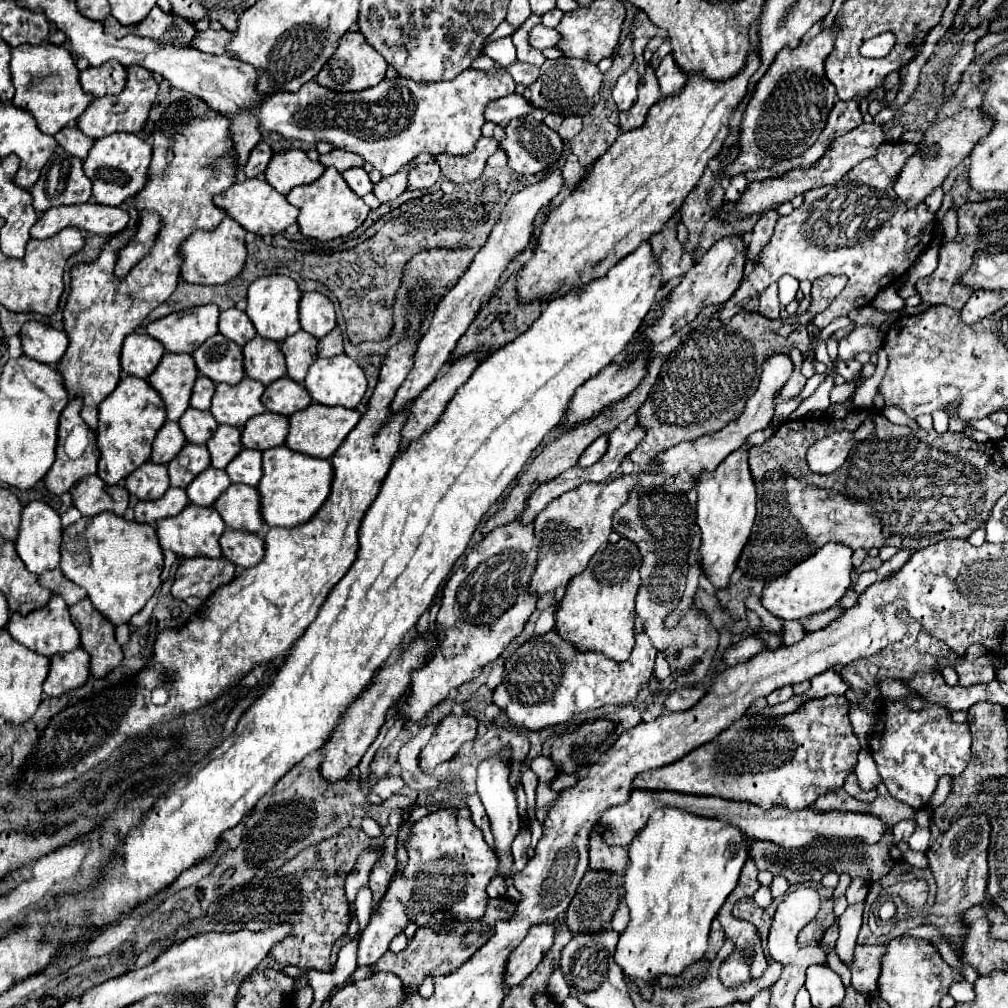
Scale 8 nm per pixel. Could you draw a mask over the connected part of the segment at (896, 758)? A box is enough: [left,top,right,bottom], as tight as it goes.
[869,696,971,810]

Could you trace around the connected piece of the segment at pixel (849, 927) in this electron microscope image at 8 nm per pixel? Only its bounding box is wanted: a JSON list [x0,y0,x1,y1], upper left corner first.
[837,902,863,964]

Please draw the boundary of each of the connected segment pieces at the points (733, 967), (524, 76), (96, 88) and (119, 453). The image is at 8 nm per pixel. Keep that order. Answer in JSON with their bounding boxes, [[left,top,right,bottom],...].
[[719,952,751,986],[507,62,539,84],[79,62,125,96],[97,376,165,486]]

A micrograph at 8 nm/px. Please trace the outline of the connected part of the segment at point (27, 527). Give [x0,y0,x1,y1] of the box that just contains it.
[15,502,61,574]

